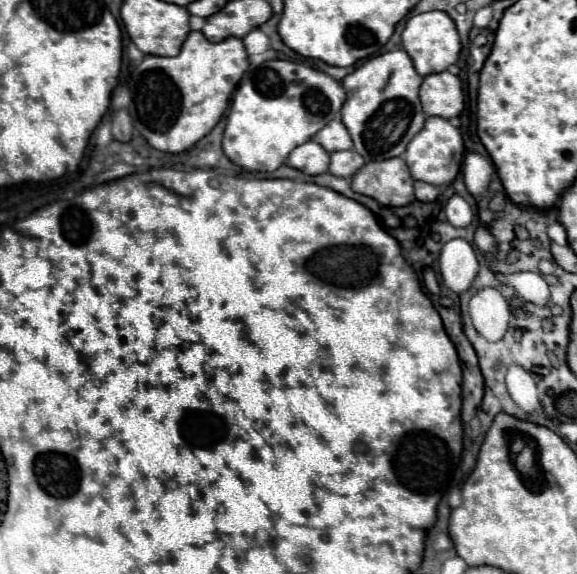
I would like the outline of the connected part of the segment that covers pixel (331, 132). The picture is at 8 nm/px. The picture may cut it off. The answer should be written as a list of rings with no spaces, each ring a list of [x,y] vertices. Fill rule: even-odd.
[[[330,121],[330,125],[322,127],[322,129],[314,135],[314,141],[318,141],[328,153],[352,149],[350,133],[348,133],[348,129],[344,127],[342,121]]]

